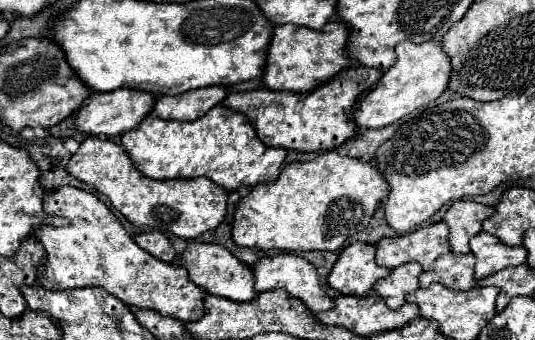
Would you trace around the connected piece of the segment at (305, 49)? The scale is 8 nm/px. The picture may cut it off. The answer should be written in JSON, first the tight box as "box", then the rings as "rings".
{"box":[261,21,355,93],"rings":[[[329,21],[323,29],[309,29],[297,25],[277,25],[273,29],[265,69],[261,81],[273,91],[295,91],[305,93],[327,83],[335,73],[355,65],[353,59],[345,57],[347,27],[341,21]]]}

